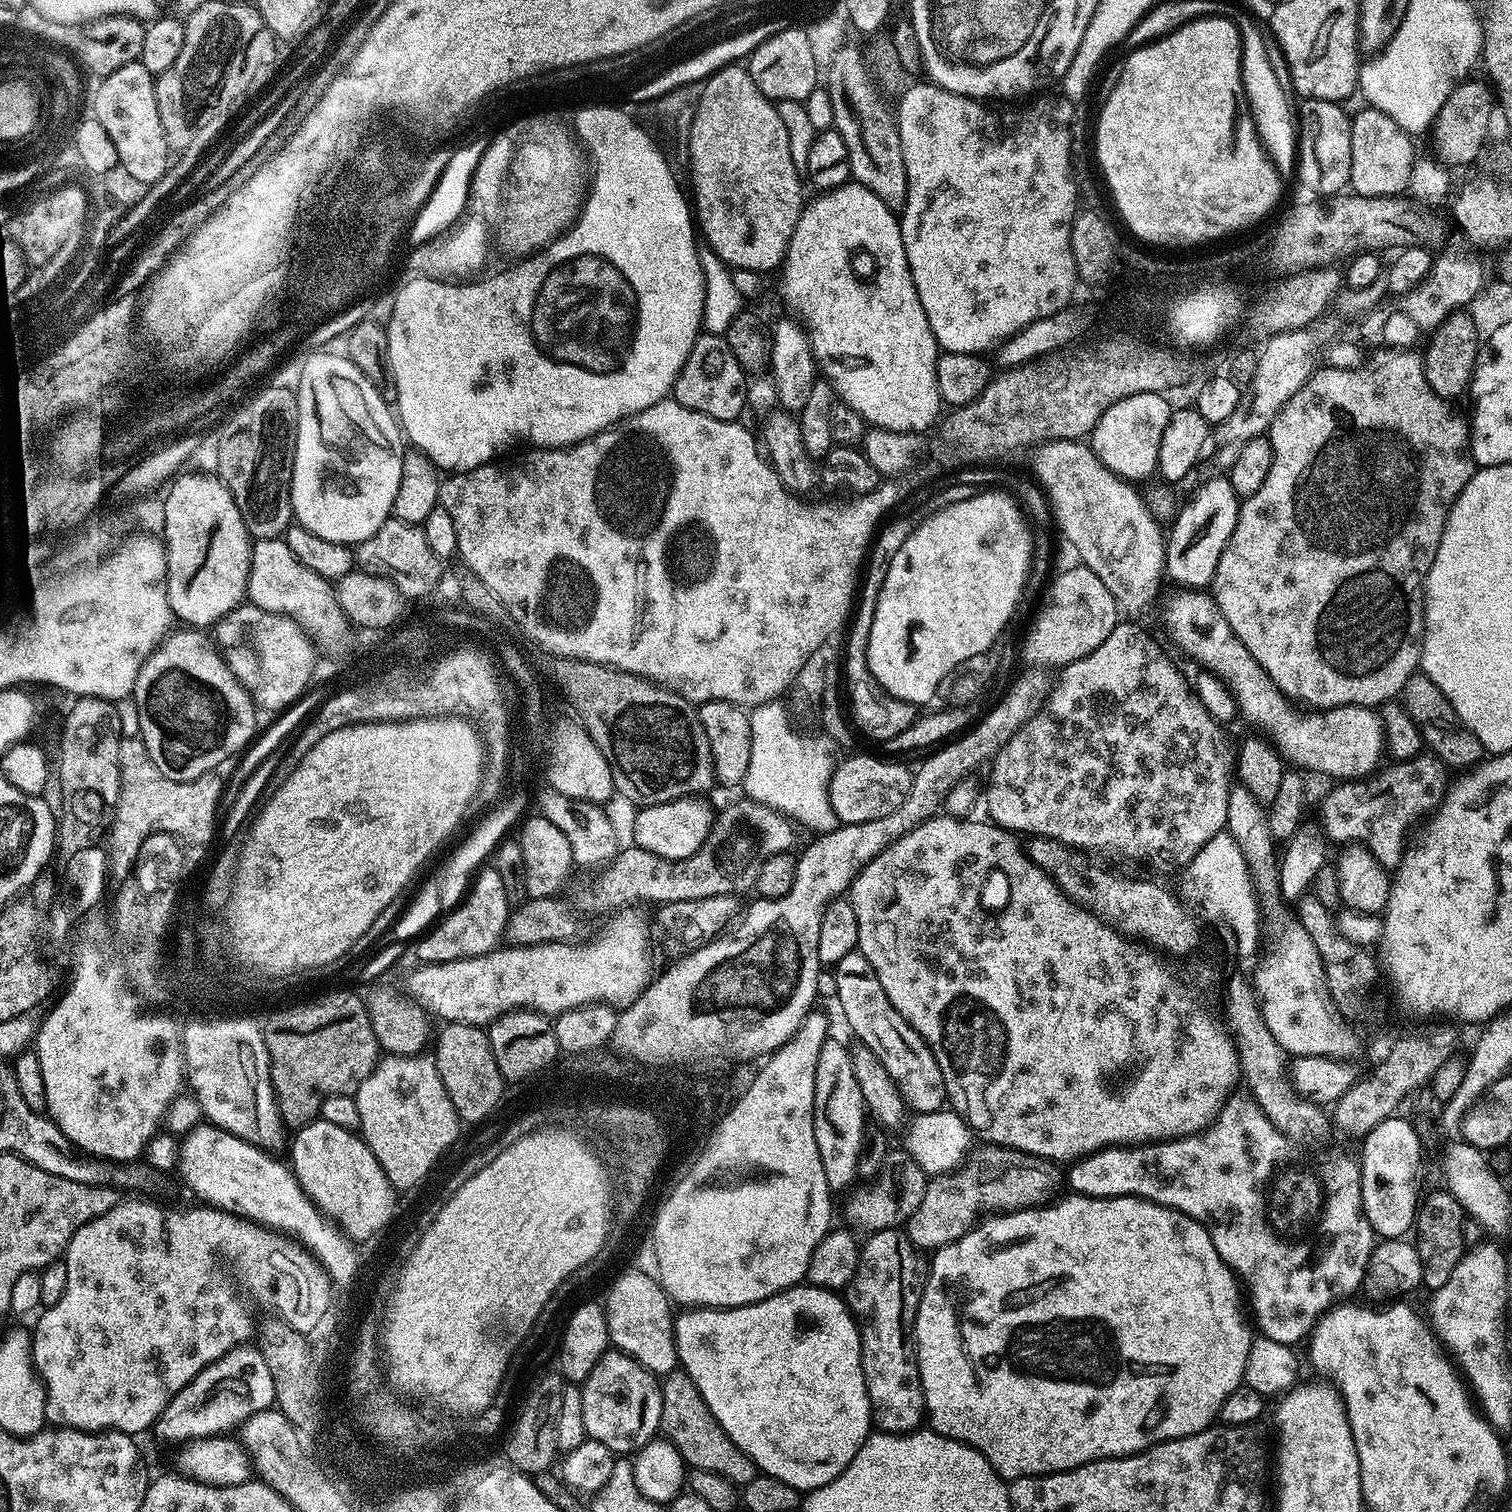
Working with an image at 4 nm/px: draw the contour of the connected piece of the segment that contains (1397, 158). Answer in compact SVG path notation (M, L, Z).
M1364 106L1357 116L1351 117L1350 178L1351 191L1357 196L1395 196L1408 192L1410 170L1418 158L1412 145L1413 137L1398 126L1382 110Z

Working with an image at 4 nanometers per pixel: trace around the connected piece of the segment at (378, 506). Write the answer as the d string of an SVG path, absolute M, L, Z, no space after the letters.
M316 350L311 353L312 357L304 364L304 369L300 372L300 385L295 385L294 391L298 402L298 438L296 439L296 453L294 454L294 474L292 475L292 515L295 523L301 524L306 530L318 534L318 538L326 538L326 542L338 542L355 546L370 538L392 516L394 506L394 494L398 494L398 482L402 482L402 458L406 451L406 437L400 427L400 421L394 415L389 401L380 396L379 390L373 386L354 366L354 362L349 360L347 355L332 350Z

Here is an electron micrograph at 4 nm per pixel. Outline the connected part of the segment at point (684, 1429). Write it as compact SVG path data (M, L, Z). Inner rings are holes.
M684 1371L669 1372L660 1384L662 1394L662 1418L660 1432L674 1445L689 1469L710 1470L732 1484L743 1486L758 1474L751 1458L722 1430L722 1426L710 1414L704 1399L698 1394L698 1386Z

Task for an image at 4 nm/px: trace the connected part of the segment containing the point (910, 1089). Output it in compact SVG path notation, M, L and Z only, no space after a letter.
M858 950L850 952L834 966L836 998L849 1028L885 1066L903 1094L905 1105L919 1115L941 1110L947 1103L942 1072L925 1040L906 1023L888 999L870 962Z

